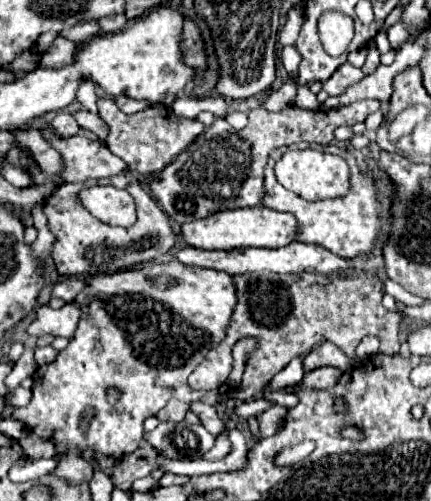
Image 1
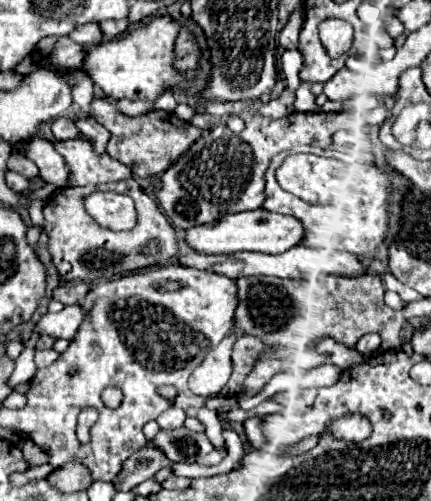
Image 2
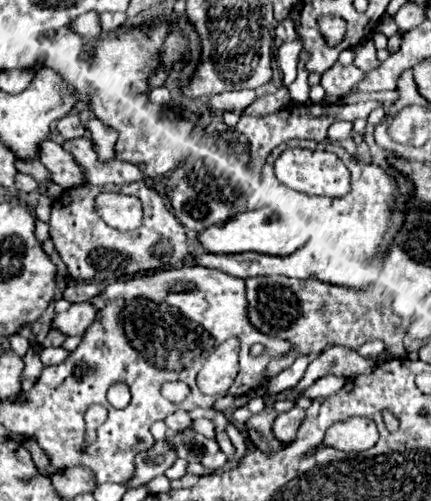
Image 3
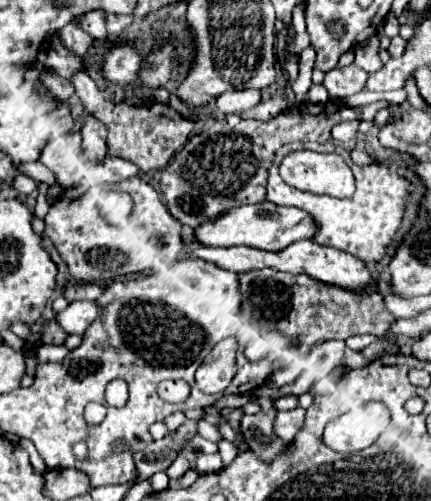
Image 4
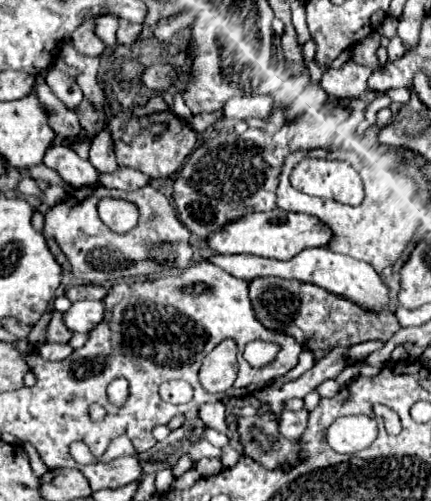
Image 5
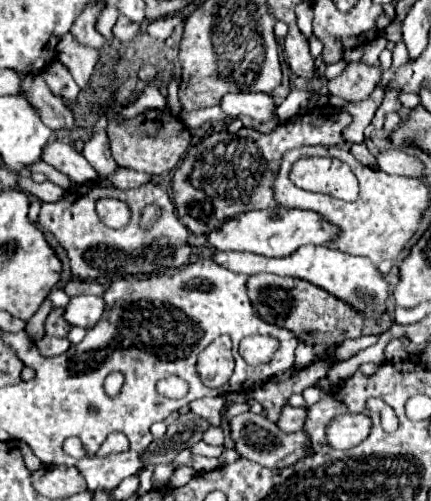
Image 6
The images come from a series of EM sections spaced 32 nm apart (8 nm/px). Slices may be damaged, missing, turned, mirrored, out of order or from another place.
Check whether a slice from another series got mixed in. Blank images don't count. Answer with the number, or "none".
none

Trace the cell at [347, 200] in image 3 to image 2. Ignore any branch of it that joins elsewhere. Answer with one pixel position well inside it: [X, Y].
[358, 223]

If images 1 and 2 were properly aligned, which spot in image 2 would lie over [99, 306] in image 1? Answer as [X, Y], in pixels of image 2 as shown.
[98, 310]

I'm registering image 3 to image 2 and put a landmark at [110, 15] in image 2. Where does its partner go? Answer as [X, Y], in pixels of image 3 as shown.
[105, 8]

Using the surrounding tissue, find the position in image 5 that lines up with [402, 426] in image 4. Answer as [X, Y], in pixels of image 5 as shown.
[411, 431]

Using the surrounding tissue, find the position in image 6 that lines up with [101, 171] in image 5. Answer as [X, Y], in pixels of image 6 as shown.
[97, 167]

